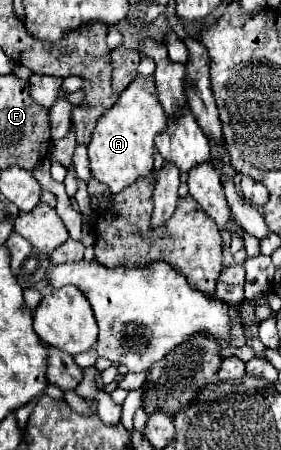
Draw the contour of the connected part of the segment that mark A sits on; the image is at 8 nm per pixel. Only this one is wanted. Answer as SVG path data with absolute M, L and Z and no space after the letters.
M137 76L117 98L113 108L109 108L95 124L95 130L91 134L91 142L87 144L89 150L89 170L91 176L103 184L109 186L113 194L119 194L123 188L131 186L139 176L149 176L153 172L153 138L165 130L167 116L157 100L153 76Z

